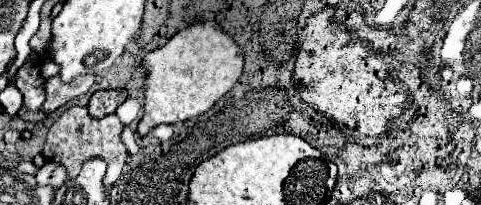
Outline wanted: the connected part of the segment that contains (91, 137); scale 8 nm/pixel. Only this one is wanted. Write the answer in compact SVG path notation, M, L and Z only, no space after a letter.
M73 106L69 110L65 110L61 114L61 118L51 126L45 146L43 146L43 156L49 162L57 162L63 164L69 172L69 178L75 178L83 166L85 160L89 160L91 156L103 156L103 160L107 162L107 174L105 174L105 186L111 186L123 172L125 160L127 160L127 148L121 142L121 132L123 132L123 124L119 122L117 114L109 114L101 120L91 118L87 108L81 106Z

